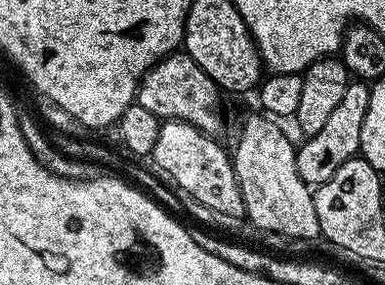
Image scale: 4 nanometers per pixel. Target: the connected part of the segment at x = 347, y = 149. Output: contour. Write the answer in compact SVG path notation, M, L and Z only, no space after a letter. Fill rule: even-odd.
M350 81L347 92L343 92L339 105L332 110L327 124L323 124L323 129L308 135L304 139L305 143L296 147L295 166L308 187L316 188L327 184L327 180L331 180L331 176L335 176L335 172L339 172L339 168L347 164L347 160L358 157L361 148L359 136L363 133L363 119L367 117L369 87L368 81Z

